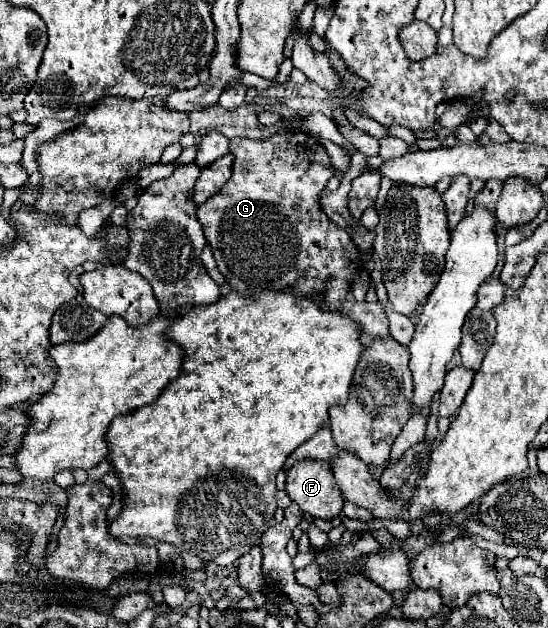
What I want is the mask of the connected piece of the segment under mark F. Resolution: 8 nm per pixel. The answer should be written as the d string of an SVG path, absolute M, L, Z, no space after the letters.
M299 461L287 471L287 495L301 511L333 521L343 509L343 495L327 461Z

